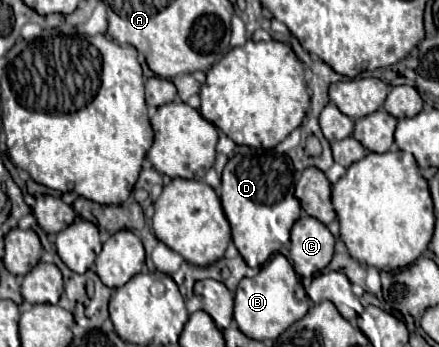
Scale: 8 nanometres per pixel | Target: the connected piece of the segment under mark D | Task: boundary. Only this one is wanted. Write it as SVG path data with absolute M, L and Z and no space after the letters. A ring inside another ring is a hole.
M253 149L235 153L223 169L221 203L233 229L233 243L249 267L261 267L273 253L289 243L289 231L301 207L293 195L295 169L287 155Z

